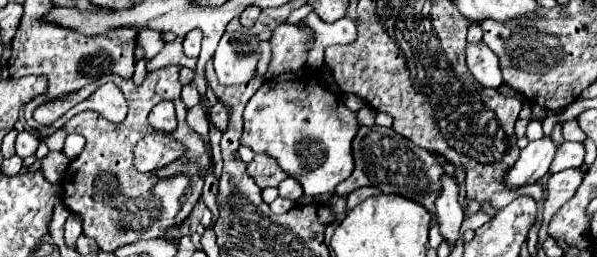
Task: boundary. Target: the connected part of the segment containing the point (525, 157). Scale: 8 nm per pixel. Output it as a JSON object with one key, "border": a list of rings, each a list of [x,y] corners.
{"border":[[[541,137],[537,141],[531,141],[519,155],[517,163],[507,173],[505,183],[509,187],[521,187],[525,183],[539,181],[547,171],[551,161],[557,155],[559,145],[551,137]]]}

